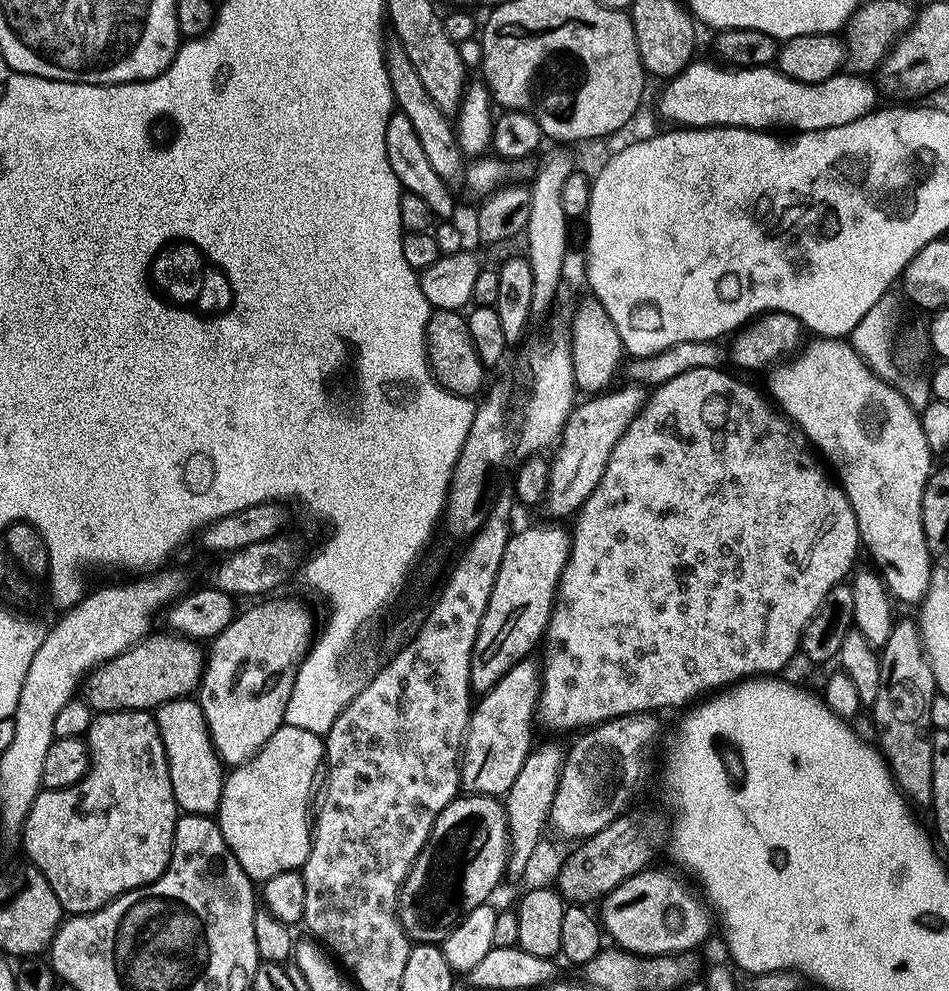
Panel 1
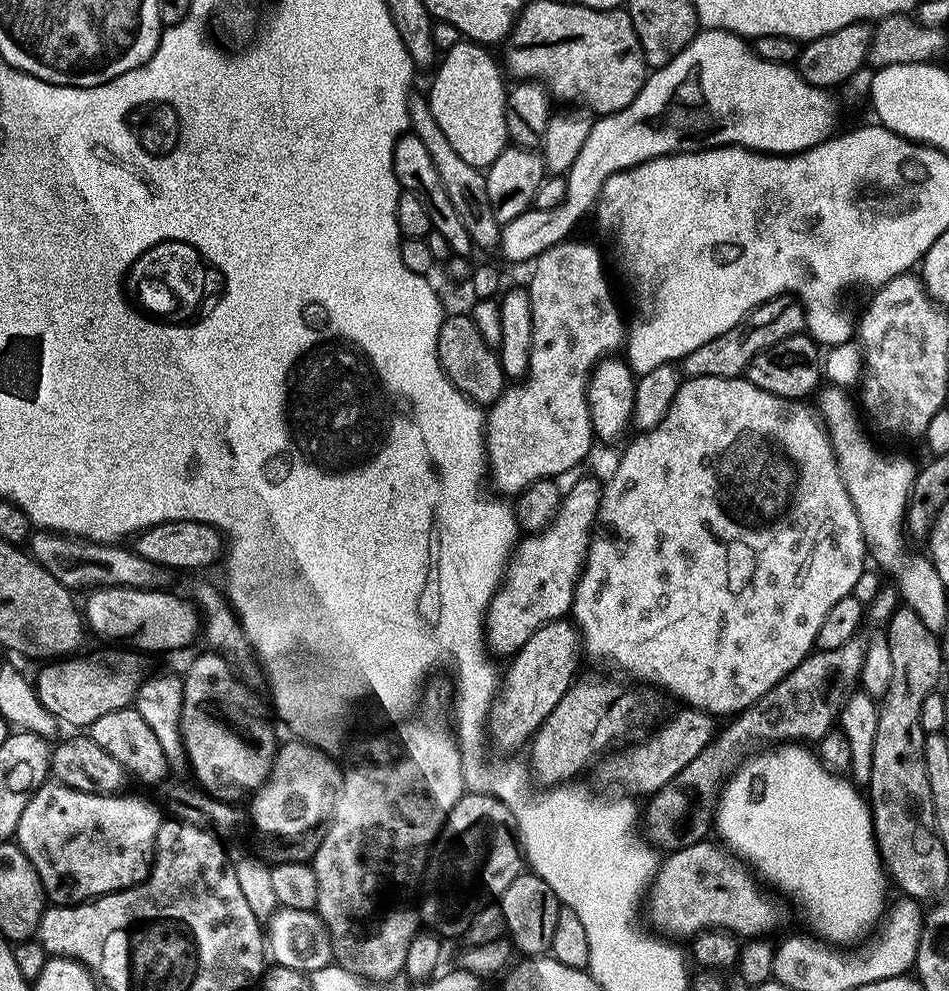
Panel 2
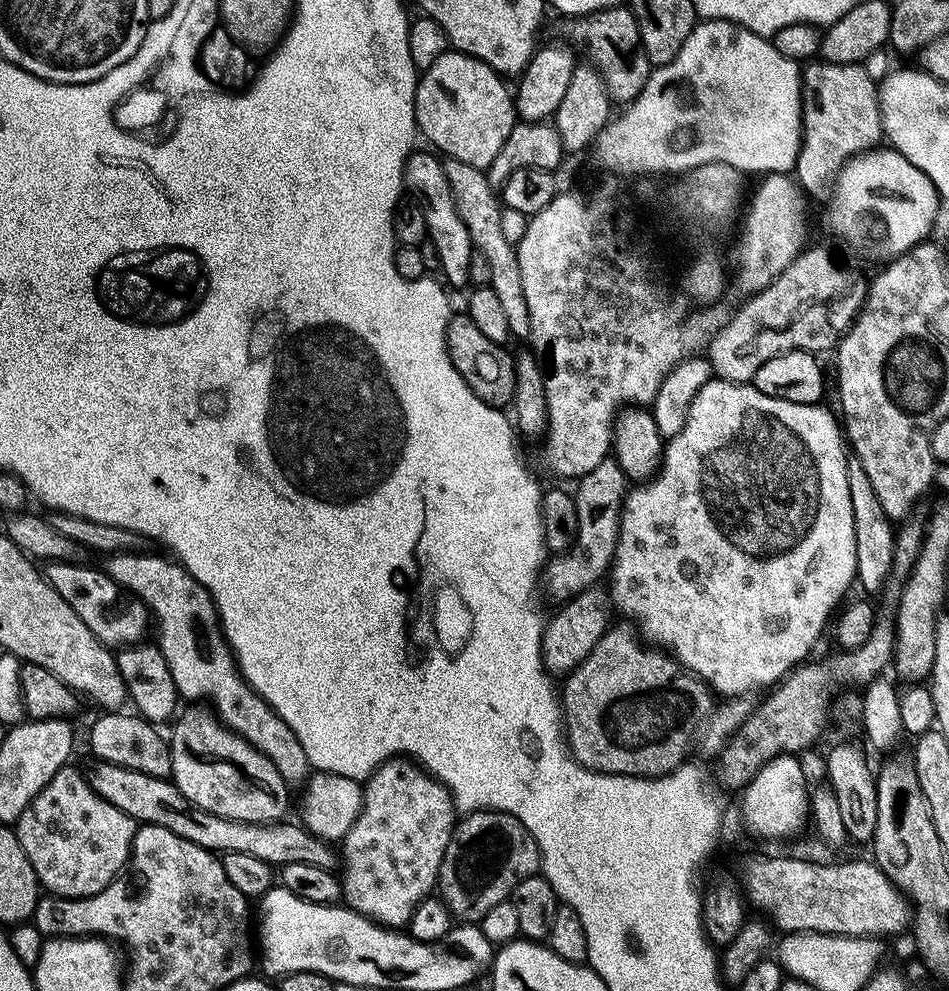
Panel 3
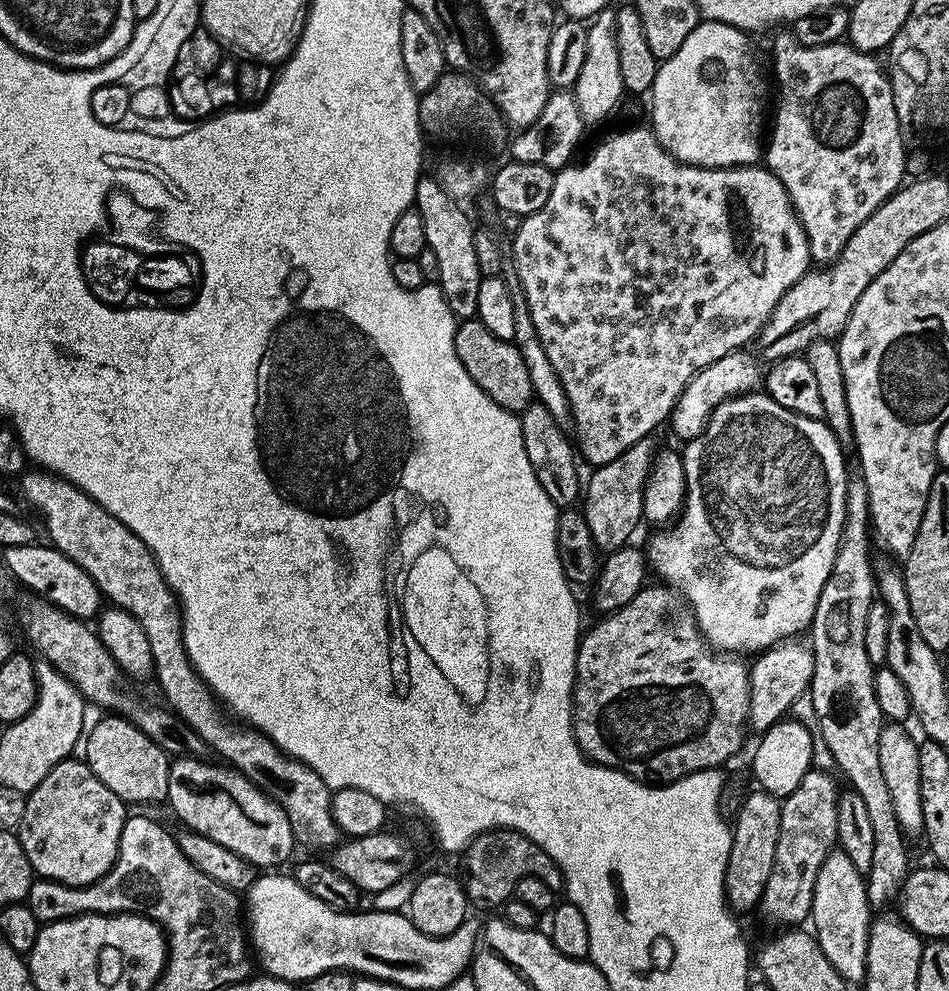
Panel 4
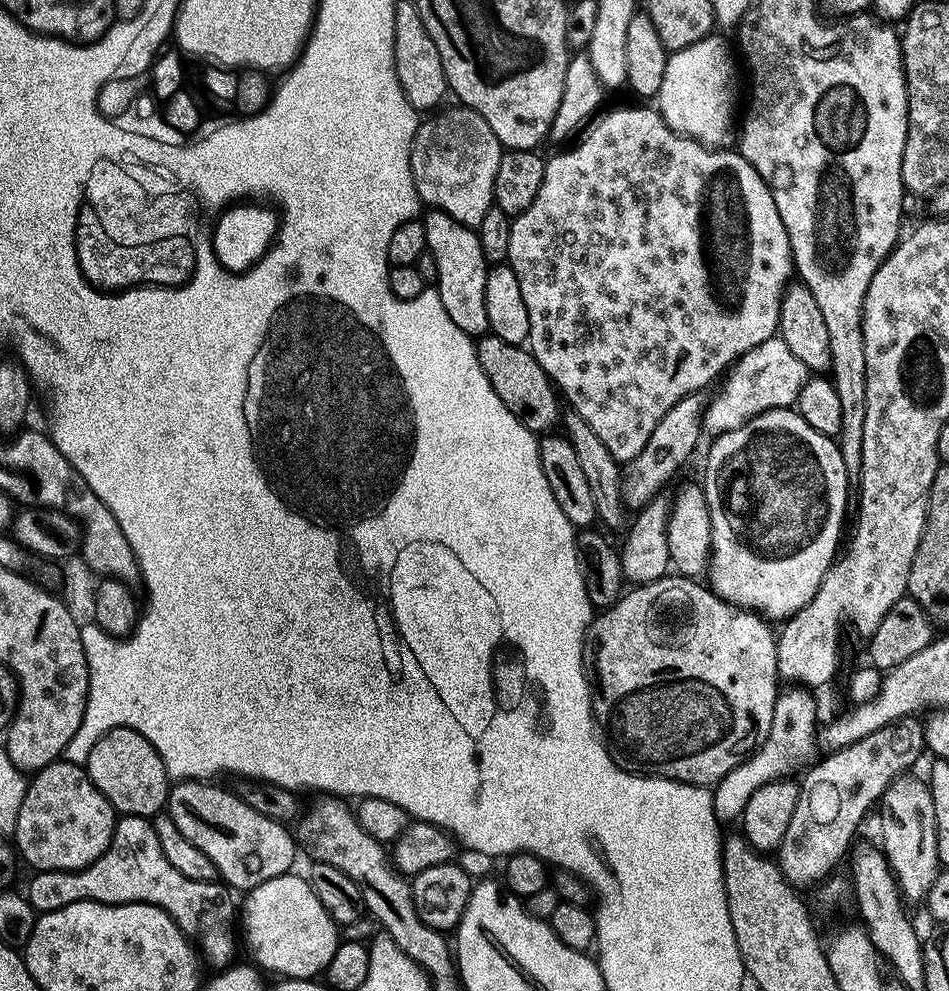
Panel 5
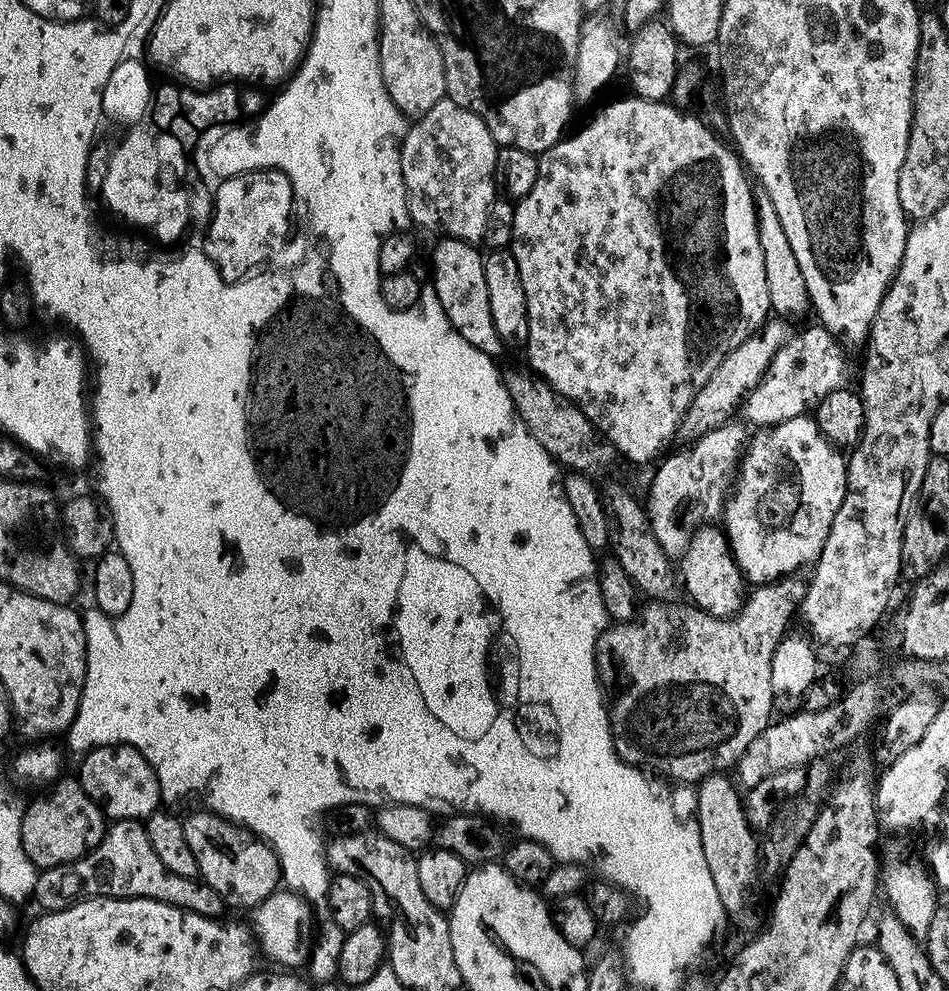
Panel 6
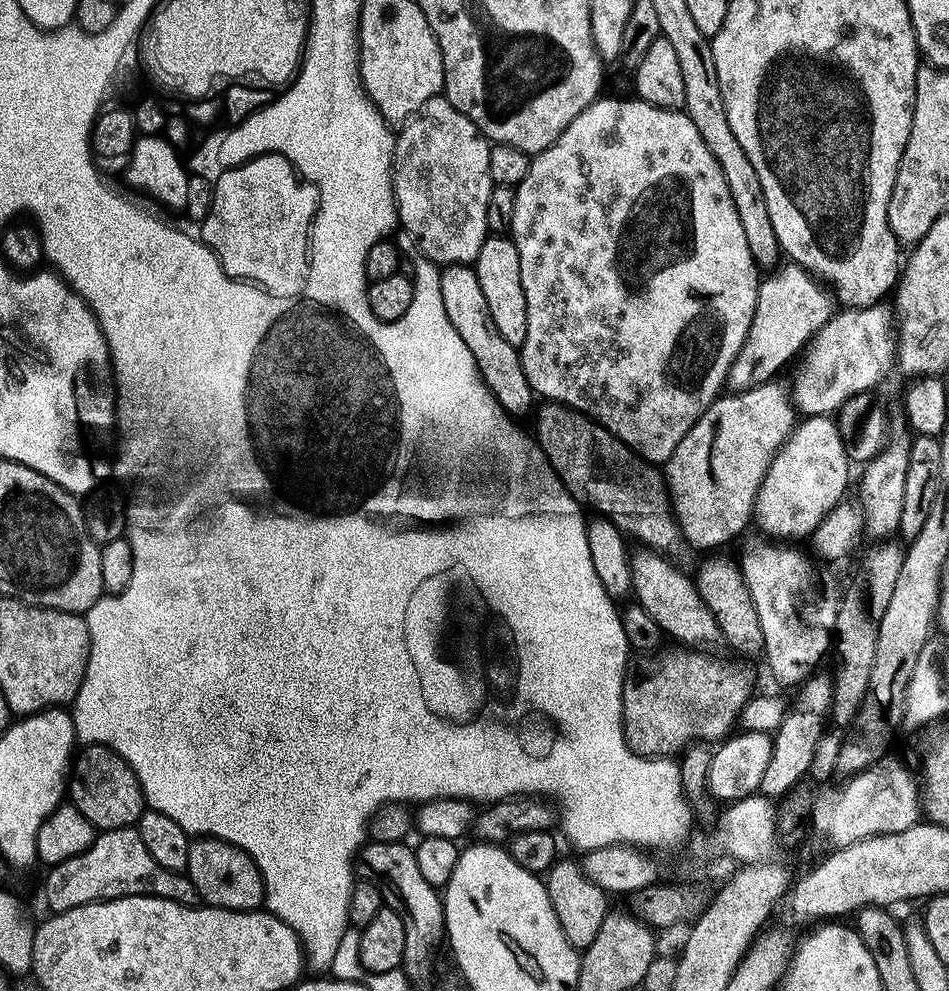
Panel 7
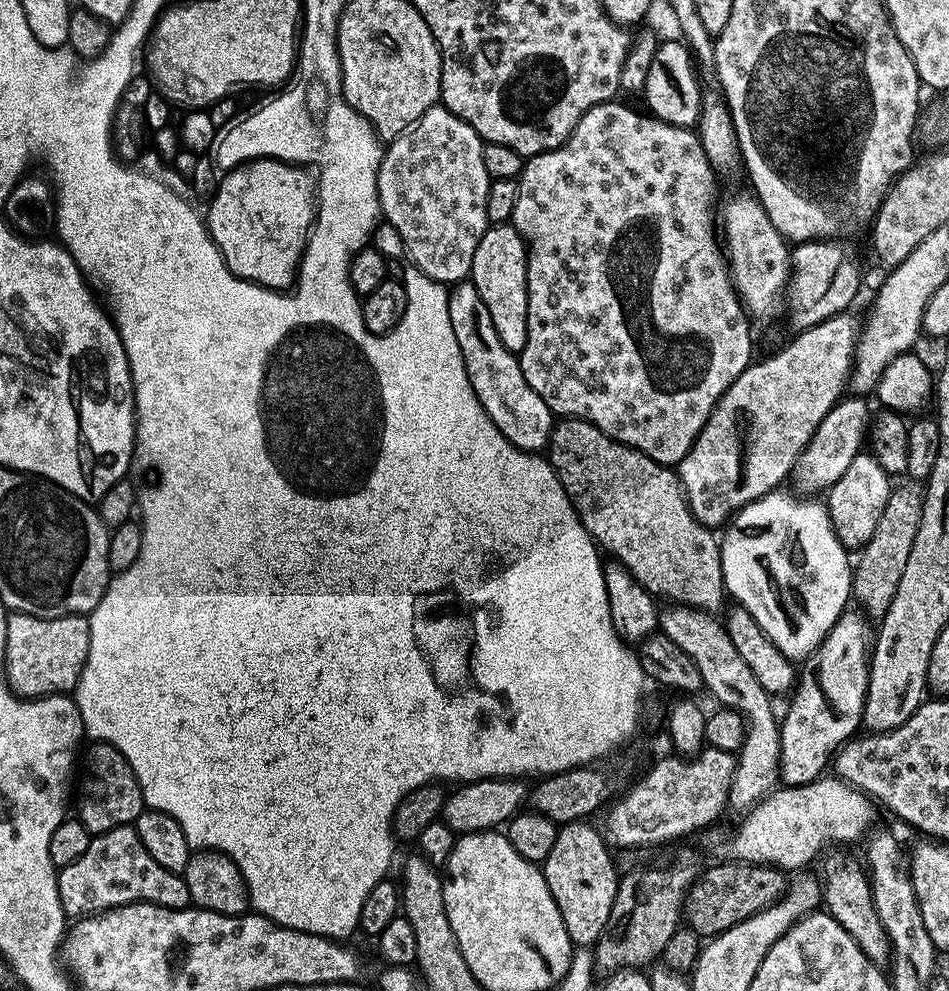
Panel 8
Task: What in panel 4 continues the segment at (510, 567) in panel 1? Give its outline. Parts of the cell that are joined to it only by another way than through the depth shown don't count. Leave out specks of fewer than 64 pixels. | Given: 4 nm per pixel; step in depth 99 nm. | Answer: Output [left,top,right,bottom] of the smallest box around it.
[582,439,654,553]

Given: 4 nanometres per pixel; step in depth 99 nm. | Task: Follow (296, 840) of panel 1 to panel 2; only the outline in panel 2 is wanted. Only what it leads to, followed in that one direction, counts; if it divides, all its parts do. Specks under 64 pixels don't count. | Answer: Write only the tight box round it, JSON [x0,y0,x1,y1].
[250,738,342,840]

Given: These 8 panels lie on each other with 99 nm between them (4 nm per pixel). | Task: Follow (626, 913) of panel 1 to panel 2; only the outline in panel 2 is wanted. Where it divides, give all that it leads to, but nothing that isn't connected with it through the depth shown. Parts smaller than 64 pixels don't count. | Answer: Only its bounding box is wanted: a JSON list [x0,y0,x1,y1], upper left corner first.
[646,839,785,938]

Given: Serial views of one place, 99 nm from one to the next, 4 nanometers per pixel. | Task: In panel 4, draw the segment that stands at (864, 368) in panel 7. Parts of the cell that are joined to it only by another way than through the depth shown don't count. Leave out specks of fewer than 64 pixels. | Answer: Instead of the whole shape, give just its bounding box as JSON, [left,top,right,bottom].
[670,350,762,441]

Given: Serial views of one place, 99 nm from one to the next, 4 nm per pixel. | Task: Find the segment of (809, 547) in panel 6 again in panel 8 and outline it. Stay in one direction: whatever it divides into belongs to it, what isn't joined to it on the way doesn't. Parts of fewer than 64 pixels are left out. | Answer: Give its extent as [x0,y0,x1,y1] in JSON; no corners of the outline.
[794,398,870,490]

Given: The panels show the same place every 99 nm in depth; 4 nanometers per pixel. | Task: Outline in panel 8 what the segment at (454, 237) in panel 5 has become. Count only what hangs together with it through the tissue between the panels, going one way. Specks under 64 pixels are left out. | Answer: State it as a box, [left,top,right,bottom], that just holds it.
[448,282,554,453]

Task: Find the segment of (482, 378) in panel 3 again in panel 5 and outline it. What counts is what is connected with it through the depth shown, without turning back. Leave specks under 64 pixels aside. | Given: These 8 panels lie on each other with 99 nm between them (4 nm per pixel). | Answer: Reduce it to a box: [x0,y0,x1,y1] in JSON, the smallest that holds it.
[475,334,562,434]

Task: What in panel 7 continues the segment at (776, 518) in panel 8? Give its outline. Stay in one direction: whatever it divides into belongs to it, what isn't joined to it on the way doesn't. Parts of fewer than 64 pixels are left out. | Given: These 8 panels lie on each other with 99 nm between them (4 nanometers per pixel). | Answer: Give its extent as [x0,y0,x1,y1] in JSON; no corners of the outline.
[738,539,838,686]

